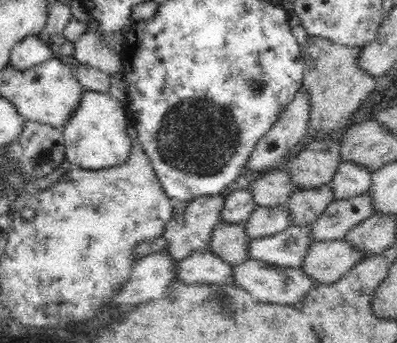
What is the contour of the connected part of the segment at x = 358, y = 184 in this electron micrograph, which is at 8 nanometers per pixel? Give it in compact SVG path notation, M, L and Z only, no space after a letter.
M341 161L331 181L335 199L346 200L369 191L373 185L371 170L351 161Z

